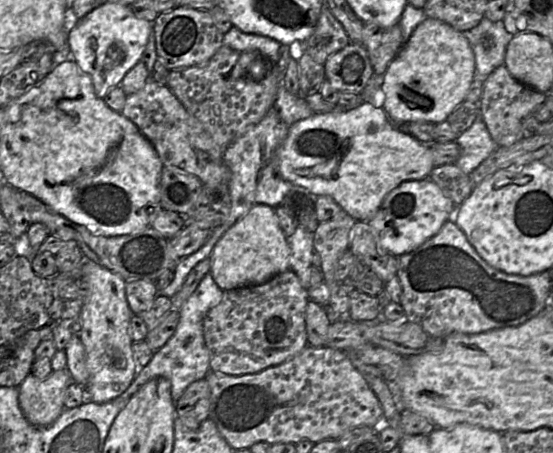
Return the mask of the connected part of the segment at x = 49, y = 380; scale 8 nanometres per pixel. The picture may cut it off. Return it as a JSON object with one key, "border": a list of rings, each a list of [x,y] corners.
{"border":[[[67,369],[52,371],[44,379],[30,373],[18,386],[19,404],[28,422],[36,427],[52,425],[66,409],[65,393],[72,382]]]}

